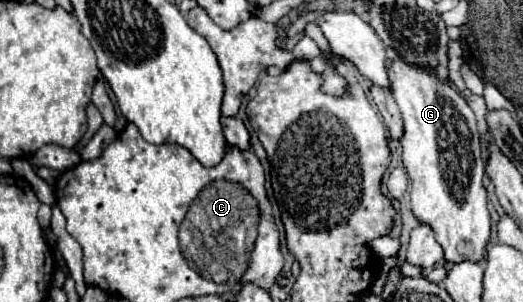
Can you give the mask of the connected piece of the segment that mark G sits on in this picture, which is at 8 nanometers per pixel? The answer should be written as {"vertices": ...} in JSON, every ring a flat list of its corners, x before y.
{"vertices":[[386,47,386,69,390,73,390,85,394,99,402,111,404,119,404,135,402,143,402,161,404,169,408,171,412,191,410,203,414,215,430,225,436,233,438,243,444,247,446,261,482,261,484,249,490,237,490,213,486,209,486,189,482,187,484,177,484,161,482,161,482,147,476,129,476,117,464,97,448,85,446,79,430,73,426,67,406,63,396,49]]}

